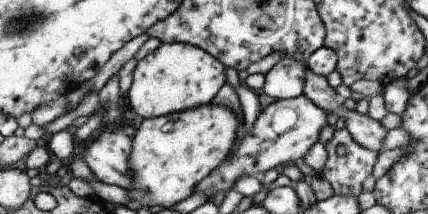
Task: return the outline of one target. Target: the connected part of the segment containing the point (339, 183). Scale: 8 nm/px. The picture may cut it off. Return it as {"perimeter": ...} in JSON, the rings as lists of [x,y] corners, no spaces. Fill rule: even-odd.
{"perimeter":[[[344,127],[342,129],[333,128],[333,135],[326,146],[329,157],[321,175],[332,186],[334,195],[356,197],[358,194],[361,194],[361,184],[371,175],[372,165],[376,160],[376,156],[378,156],[378,152],[369,151],[361,147],[359,143],[351,137],[351,133]],[[338,145],[342,145],[346,148],[346,154],[344,154],[344,156],[336,155],[335,148]]]}

